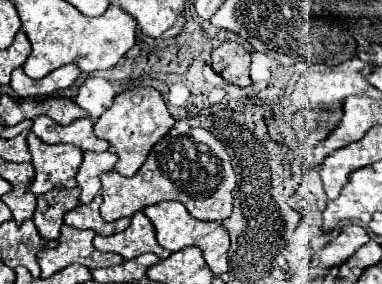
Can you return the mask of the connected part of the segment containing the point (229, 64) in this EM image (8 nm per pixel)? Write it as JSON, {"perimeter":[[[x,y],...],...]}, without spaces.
{"perimeter":[[[242,43],[220,45],[214,49],[210,55],[210,67],[232,85],[250,85],[250,53]]]}

